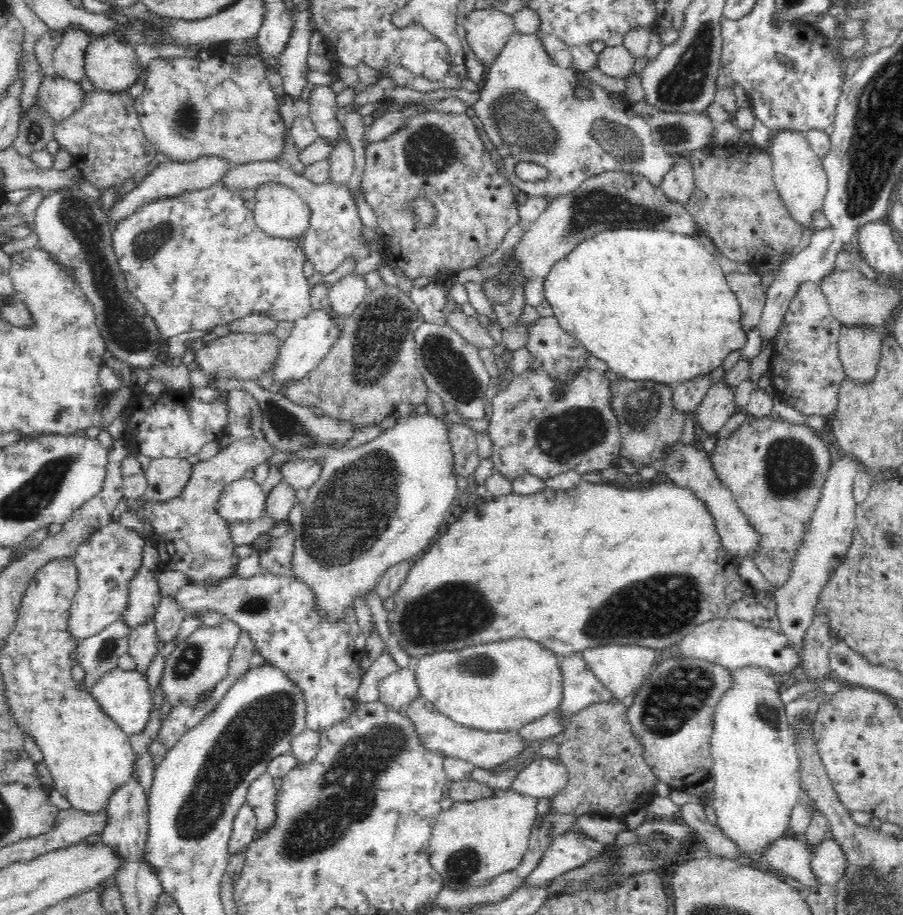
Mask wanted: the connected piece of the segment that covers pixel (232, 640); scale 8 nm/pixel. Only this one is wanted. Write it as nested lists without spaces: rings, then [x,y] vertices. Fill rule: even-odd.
[[[223,620],[213,627],[200,625],[188,637],[178,642],[173,652],[166,657],[159,684],[164,691],[167,706],[181,700],[194,704],[202,692],[208,691],[226,674],[240,632],[233,622]]]

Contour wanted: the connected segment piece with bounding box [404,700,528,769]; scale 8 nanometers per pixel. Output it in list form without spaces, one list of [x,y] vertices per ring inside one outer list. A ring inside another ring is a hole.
[[[423,700],[412,702],[404,710],[404,715],[411,722],[419,743],[426,750],[437,752],[445,758],[464,759],[475,767],[489,769],[513,757],[528,744],[526,740],[522,740],[514,732],[486,732],[465,727],[449,719],[436,709],[428,710],[424,707]]]

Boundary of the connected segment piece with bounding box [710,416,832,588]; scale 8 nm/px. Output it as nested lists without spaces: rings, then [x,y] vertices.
[[[768,417],[747,418],[728,438],[717,437],[718,442],[711,456],[715,479],[723,484],[736,501],[736,506],[757,534],[757,545],[747,557],[754,562],[758,572],[778,588],[790,578],[796,551],[808,534],[812,513],[820,498],[831,467],[832,456],[826,442],[809,425],[793,424],[784,419]]]

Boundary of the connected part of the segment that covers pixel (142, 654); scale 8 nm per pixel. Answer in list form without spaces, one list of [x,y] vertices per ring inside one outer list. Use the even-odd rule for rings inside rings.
[[[153,620],[152,623],[142,624],[134,631],[130,631],[128,644],[128,654],[132,656],[132,660],[136,664],[135,671],[146,676],[154,656],[158,654],[159,647],[162,645],[156,634]]]

